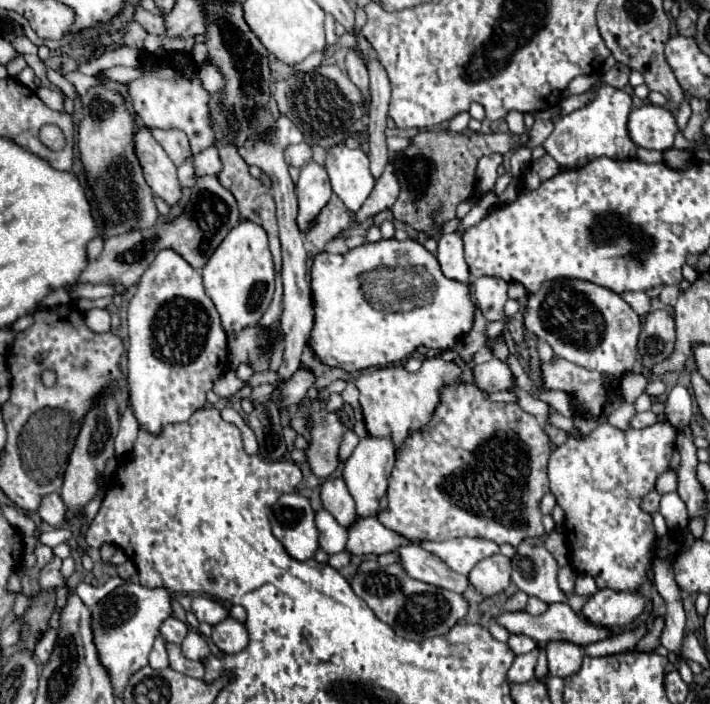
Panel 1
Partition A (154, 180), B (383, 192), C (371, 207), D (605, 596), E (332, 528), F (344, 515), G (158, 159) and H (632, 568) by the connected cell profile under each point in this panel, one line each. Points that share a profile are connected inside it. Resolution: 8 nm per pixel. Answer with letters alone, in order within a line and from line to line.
A G
B C
D
E
F
H

